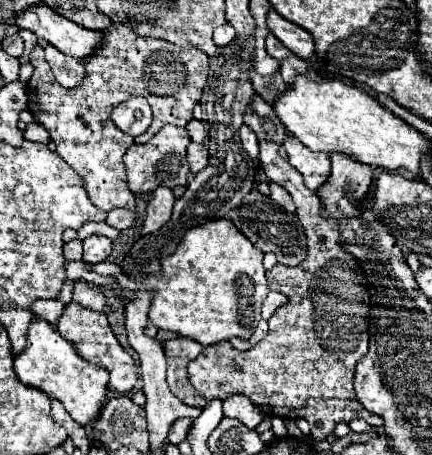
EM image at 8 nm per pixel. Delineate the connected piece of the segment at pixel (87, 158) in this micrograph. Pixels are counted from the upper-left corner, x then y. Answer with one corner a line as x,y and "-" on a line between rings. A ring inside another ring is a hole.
115,22
101,34
101,46
83,60
83,84
75,88
65,88
55,82
53,72
43,58
43,48
33,48
31,64
35,72
25,84
29,110
33,112
35,122
47,128
57,146
55,152
83,178
83,186
99,210
135,210
135,196
127,186
123,166
123,154
135,144
135,138
113,124
111,110
129,98
147,98
153,110
153,122
149,130
139,136
139,142
149,140
165,124
185,126
193,120
193,108
201,100
209,76
209,56
199,48
179,48
159,38
137,36
133,30

